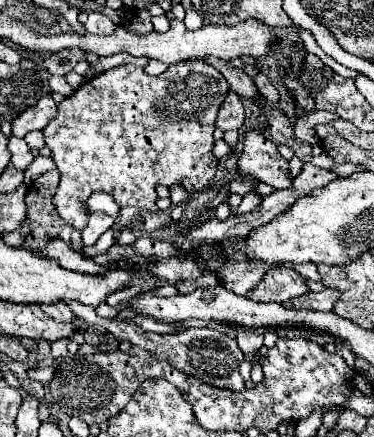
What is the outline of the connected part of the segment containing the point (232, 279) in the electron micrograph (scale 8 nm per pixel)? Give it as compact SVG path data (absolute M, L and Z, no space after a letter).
M228 262L216 272L216 276L222 286L226 286L232 292L238 292L240 296L246 296L260 282L262 274L270 268L272 266L260 262Z

